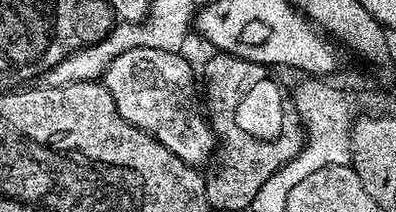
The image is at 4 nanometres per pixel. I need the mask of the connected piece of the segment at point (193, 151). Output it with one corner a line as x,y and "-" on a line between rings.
127,50
127,54
119,54
111,66
107,66
103,77
105,89
111,94
119,114
131,126
143,130
148,136
153,136
171,154
183,158
183,162
194,166
202,166
209,160
209,155
214,155
218,147
217,137
214,136
209,126
206,113
203,111
202,101
199,99
199,80
180,56
179,52
168,52
167,50

